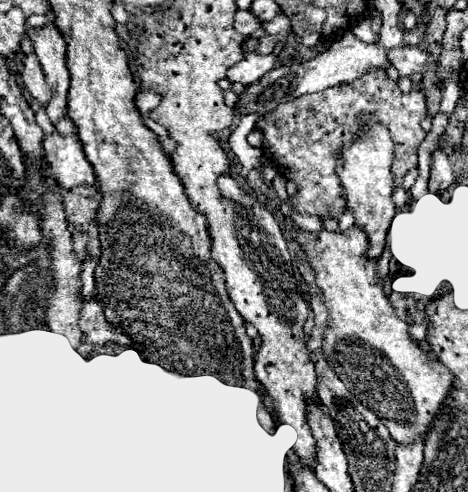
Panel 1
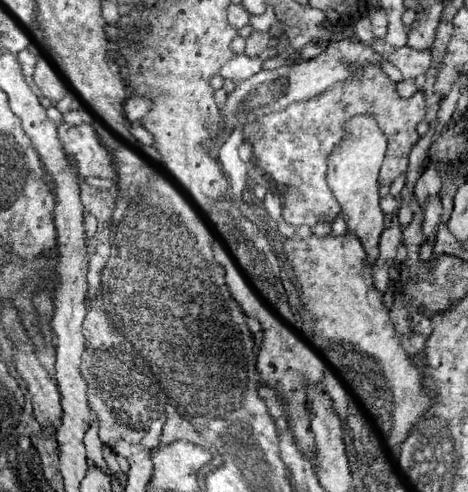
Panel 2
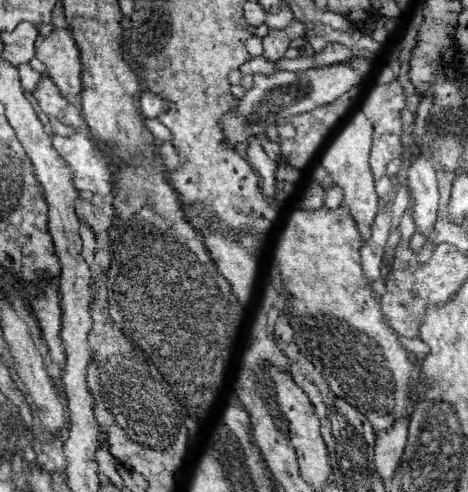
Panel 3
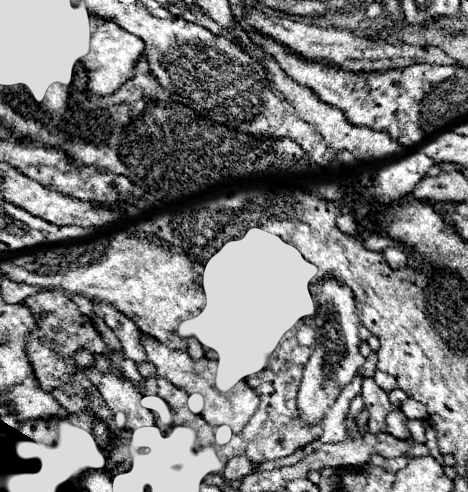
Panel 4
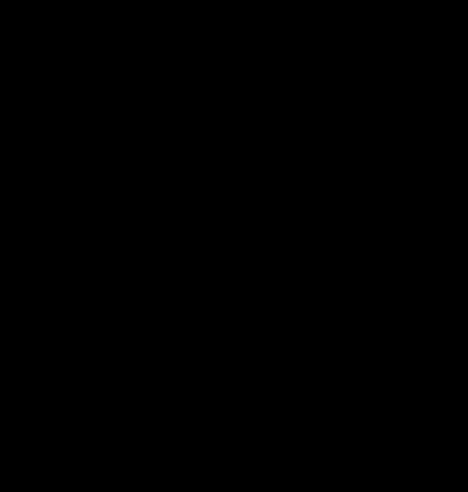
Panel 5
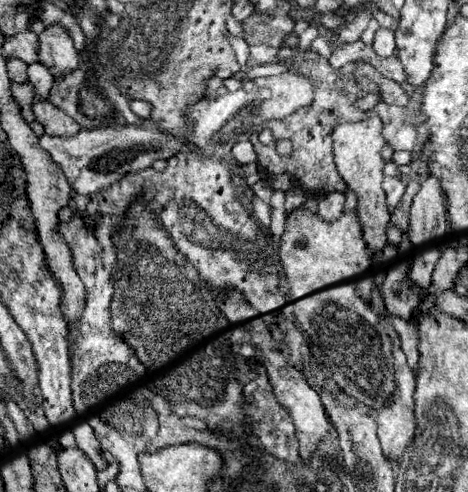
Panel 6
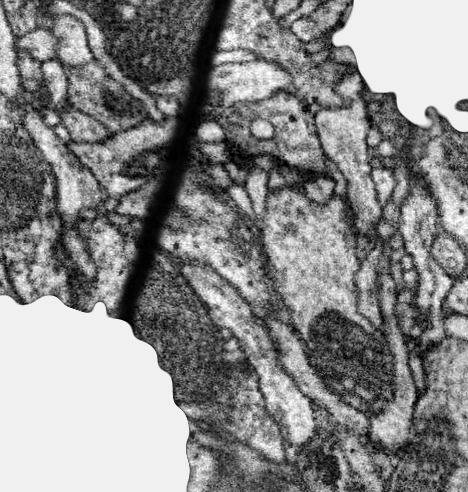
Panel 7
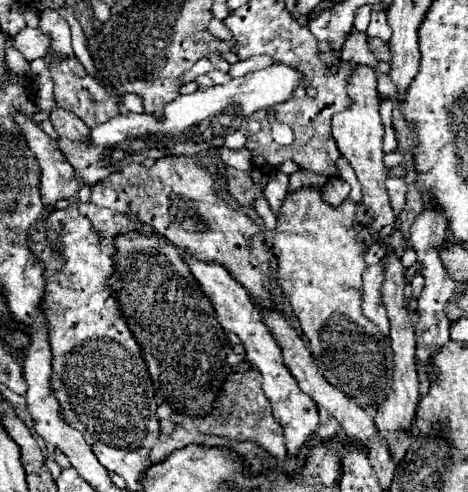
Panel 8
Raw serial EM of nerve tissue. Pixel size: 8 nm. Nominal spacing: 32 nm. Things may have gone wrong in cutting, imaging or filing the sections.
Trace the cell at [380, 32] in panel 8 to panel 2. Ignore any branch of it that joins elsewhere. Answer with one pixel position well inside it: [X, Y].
[380, 20]

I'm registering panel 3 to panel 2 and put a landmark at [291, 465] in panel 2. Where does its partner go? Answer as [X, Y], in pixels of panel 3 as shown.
[272, 453]

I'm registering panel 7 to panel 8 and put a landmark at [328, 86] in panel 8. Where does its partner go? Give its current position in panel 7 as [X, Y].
[311, 86]

